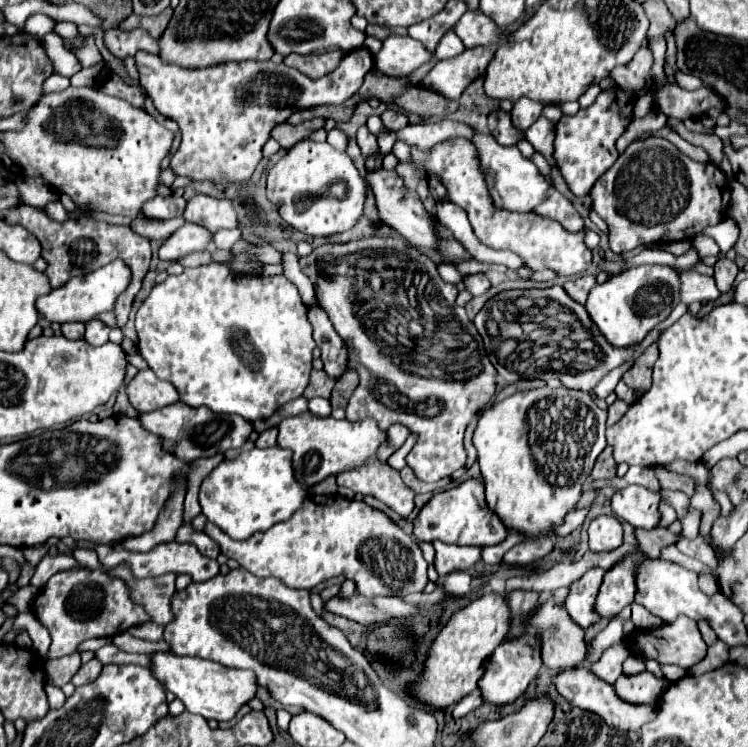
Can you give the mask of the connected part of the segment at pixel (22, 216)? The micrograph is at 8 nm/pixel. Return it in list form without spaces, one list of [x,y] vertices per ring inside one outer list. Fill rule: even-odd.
[[[25,204],[15,206],[13,210],[7,210],[3,214],[3,220],[7,224],[21,224],[23,228],[27,228],[29,232],[33,232],[37,236],[37,240],[43,246],[41,256],[49,264],[45,274],[49,276],[49,282],[53,288],[59,288],[73,276],[89,274],[95,268],[101,268],[109,262],[113,262],[115,258],[123,258],[131,266],[132,278],[129,288],[117,298],[115,314],[117,314],[117,326],[119,328],[125,326],[129,310],[132,309],[131,304],[141,289],[141,282],[149,270],[151,244],[147,238],[137,236],[127,226],[113,226],[113,224],[107,224],[101,220],[91,220],[91,218],[75,218],[75,220],[67,220],[67,222],[57,222],[57,220],[51,220],[51,216],[47,216],[47,212],[43,212],[43,208],[25,206]]]

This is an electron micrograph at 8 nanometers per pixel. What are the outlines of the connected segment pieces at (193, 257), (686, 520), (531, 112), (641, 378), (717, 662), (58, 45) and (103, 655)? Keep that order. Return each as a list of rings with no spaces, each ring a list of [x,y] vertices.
[[[208,251],[194,252],[177,260],[183,267],[196,268],[212,262],[211,253]]]
[[[691,508],[679,522],[681,522],[681,526],[683,526],[683,536],[687,536],[687,538],[697,538],[697,534],[699,534],[699,520],[701,520],[701,512],[697,512],[695,508]]]
[[[517,100],[511,110],[513,126],[525,132],[541,116],[541,110],[543,110],[543,104],[535,104],[533,100]]]
[[[649,346],[643,356],[623,374],[623,382],[635,390],[635,392],[647,392],[647,388],[651,386],[651,372],[653,372],[653,364],[657,360],[657,346]]]
[[[717,640],[713,646],[709,646],[707,656],[705,656],[699,664],[695,664],[689,672],[691,672],[693,676],[699,676],[699,674],[705,674],[705,672],[709,672],[709,670],[721,668],[721,666],[725,666],[727,662],[729,662],[729,646],[725,646],[721,640]]]
[[[55,32],[45,34],[45,36],[41,38],[41,44],[43,44],[47,56],[51,58],[53,66],[55,66],[55,70],[57,70],[59,74],[71,78],[75,72],[81,70],[79,60],[75,58],[73,52],[69,52],[69,50],[65,48],[65,44],[63,44],[63,40],[61,40],[59,34],[55,34]]]
[[[109,644],[109,646],[103,646],[101,650],[97,650],[95,658],[101,664],[139,664],[139,666],[147,666],[147,668],[151,664],[149,654],[129,654],[129,652],[119,650],[115,644]]]

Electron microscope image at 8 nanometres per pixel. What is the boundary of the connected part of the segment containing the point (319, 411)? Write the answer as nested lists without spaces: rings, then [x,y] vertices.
[[[313,398],[309,402],[309,412],[317,414],[317,416],[331,416],[333,408],[331,408],[331,402],[327,398]]]

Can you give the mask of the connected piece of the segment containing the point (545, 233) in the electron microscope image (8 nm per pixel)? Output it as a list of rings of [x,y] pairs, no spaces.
[[[467,138],[443,140],[433,148],[429,148],[427,152],[419,150],[417,146],[411,146],[411,158],[413,164],[399,162],[395,168],[395,172],[399,172],[399,176],[403,178],[405,186],[409,190],[415,190],[423,178],[429,180],[429,176],[437,176],[447,188],[447,198],[467,212],[475,236],[485,246],[493,250],[511,250],[523,260],[525,266],[533,270],[551,268],[563,278],[585,272],[591,266],[593,252],[585,244],[587,230],[567,232],[557,220],[543,218],[533,212],[529,214],[507,212],[505,208],[495,208],[495,204],[491,204],[491,194],[487,192],[489,188],[487,180],[483,172],[479,172],[479,154],[475,152],[475,144],[471,144]]]

